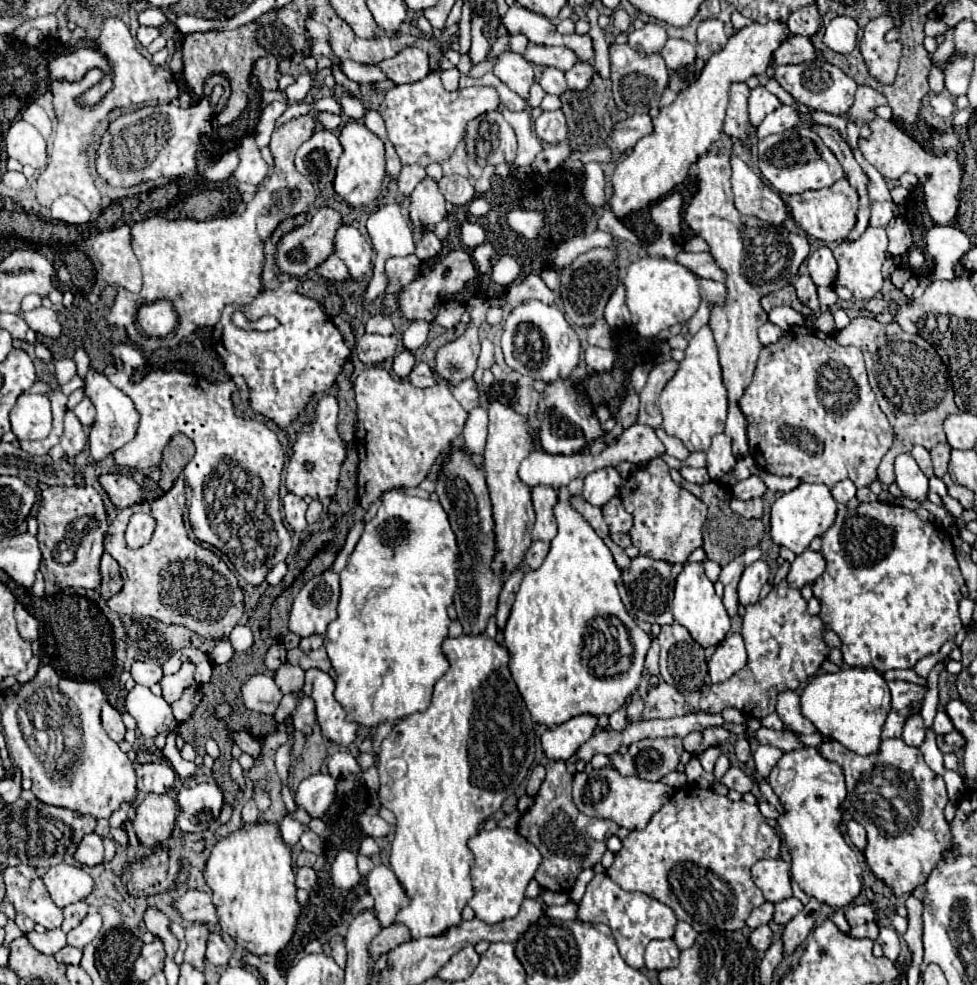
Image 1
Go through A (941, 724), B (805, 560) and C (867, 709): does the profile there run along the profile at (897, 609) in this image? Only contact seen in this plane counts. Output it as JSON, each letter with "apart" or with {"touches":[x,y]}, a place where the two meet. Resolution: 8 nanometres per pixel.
{"A":"apart","B":{"touches":[825,567]},"C":{"touches":[864,667]}}

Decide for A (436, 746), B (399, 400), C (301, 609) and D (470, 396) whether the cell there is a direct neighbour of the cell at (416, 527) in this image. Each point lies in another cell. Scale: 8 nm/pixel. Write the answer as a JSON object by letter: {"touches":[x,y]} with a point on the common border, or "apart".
{"A":{"touches":[433,685]},"B":{"touches":[391,489]},"C":{"touches":[337,605]},"D":"apart"}

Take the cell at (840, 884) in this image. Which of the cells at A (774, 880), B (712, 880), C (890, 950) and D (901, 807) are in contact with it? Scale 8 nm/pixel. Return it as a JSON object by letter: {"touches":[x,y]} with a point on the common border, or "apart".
{"A":{"touches":[789,870]},"B":{"touches":[777,834]},"C":"apart","D":{"touches":[843,772]}}

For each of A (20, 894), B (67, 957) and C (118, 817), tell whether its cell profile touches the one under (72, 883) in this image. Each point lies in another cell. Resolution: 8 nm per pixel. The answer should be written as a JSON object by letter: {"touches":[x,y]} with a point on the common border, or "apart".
{"A":{"touches":[50,896]},"B":"apart","C":"apart"}

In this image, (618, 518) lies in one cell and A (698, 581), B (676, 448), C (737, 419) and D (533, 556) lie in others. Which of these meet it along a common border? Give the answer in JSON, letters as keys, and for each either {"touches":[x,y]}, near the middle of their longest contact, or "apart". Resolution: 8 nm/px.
{"A":"apart","B":"apart","C":"apart","D":"apart"}

